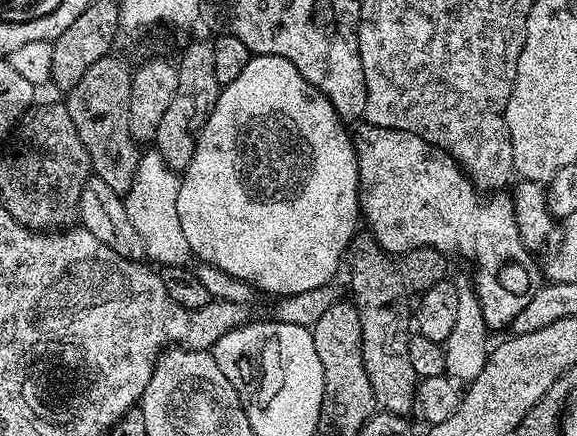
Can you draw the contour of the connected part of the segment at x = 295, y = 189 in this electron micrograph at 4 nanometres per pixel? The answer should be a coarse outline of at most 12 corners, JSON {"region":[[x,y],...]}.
{"region":[[250,56],[180,174],[189,252],[278,298],[358,232],[357,156]]}

